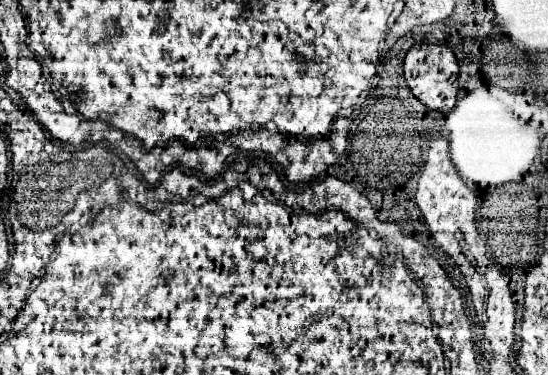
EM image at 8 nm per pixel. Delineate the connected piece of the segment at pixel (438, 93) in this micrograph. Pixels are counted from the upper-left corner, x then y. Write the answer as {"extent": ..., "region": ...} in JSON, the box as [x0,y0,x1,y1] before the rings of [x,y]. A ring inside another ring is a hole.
{"extent":[404,44,458,110],"region":[[[414,44],[404,58],[404,76],[412,94],[430,110],[450,110],[458,92],[458,60],[448,46]]]}

